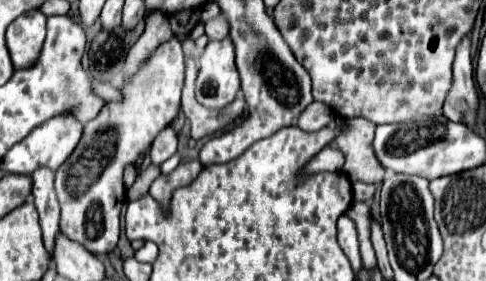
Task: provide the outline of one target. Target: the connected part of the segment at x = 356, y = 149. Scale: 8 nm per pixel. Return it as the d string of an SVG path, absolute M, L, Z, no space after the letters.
M363 118L349 120L349 126L345 130L337 128L337 140L333 140L333 144L345 154L343 170L349 174L351 182L383 182L385 168L373 150L373 122Z

